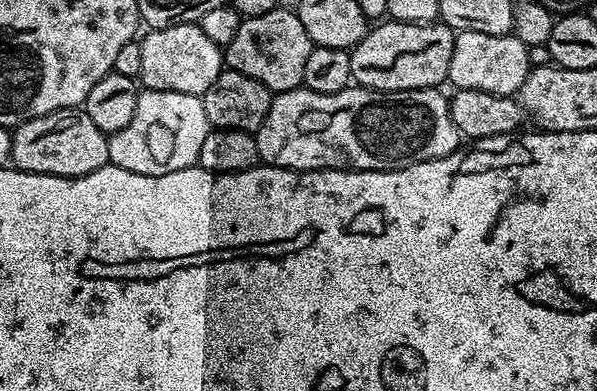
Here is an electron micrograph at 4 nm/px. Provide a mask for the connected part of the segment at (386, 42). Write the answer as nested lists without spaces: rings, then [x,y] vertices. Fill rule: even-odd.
[[[382,20],[350,50],[352,79],[369,90],[429,90],[441,87],[450,76],[455,31],[438,22],[404,24]]]

